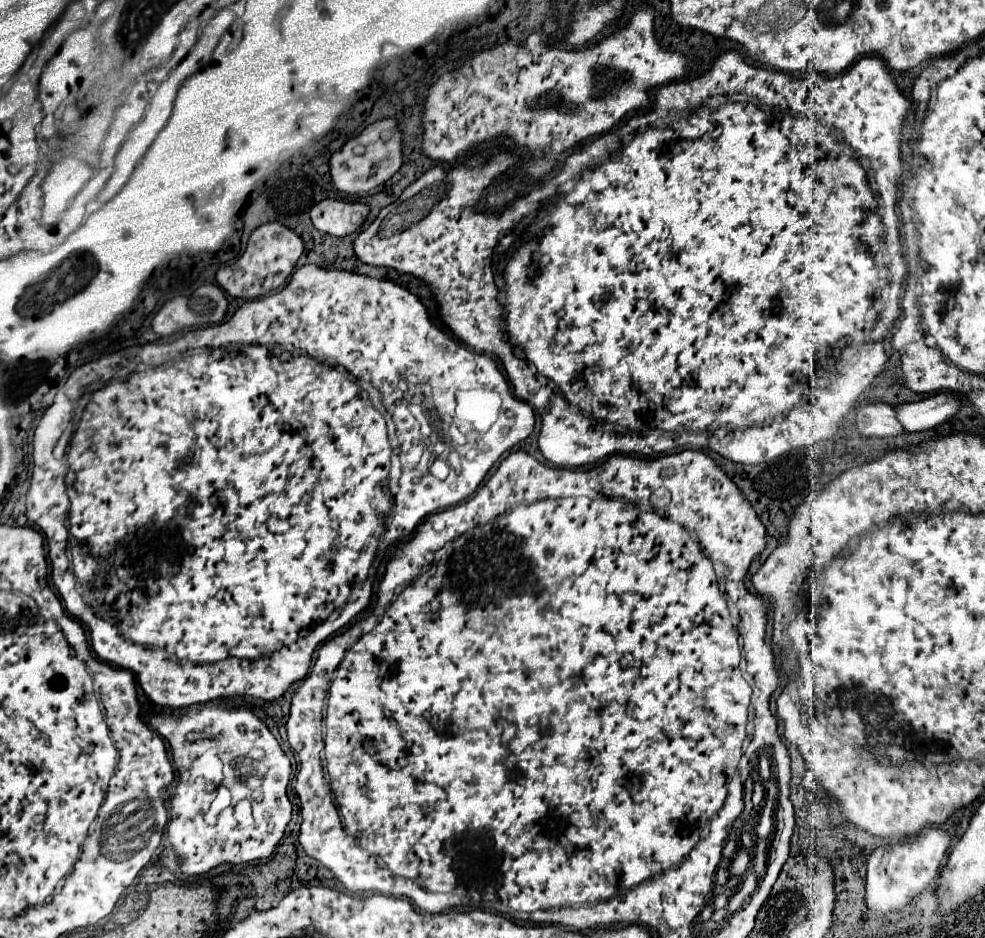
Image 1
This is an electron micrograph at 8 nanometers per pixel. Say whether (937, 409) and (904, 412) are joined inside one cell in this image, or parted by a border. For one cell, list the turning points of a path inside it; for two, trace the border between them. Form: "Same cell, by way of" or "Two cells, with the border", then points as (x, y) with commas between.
Same cell, by way of (937, 411)

